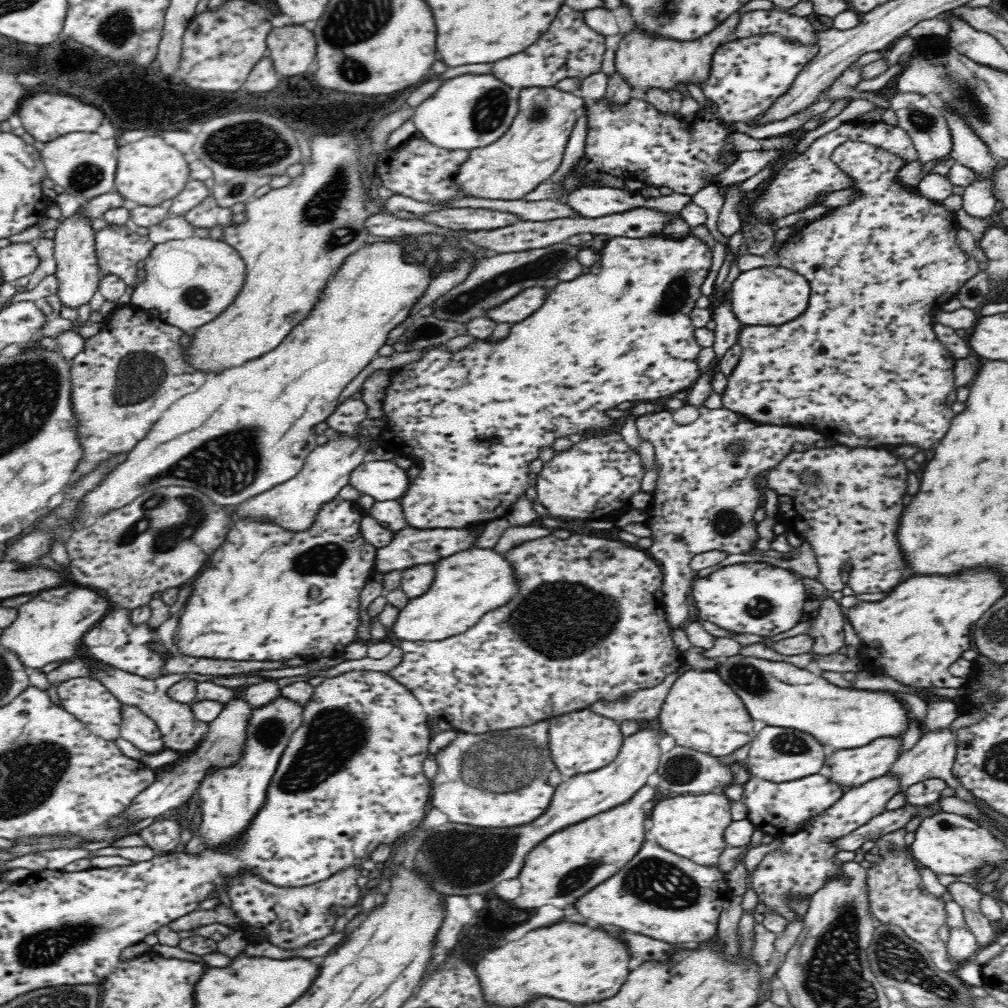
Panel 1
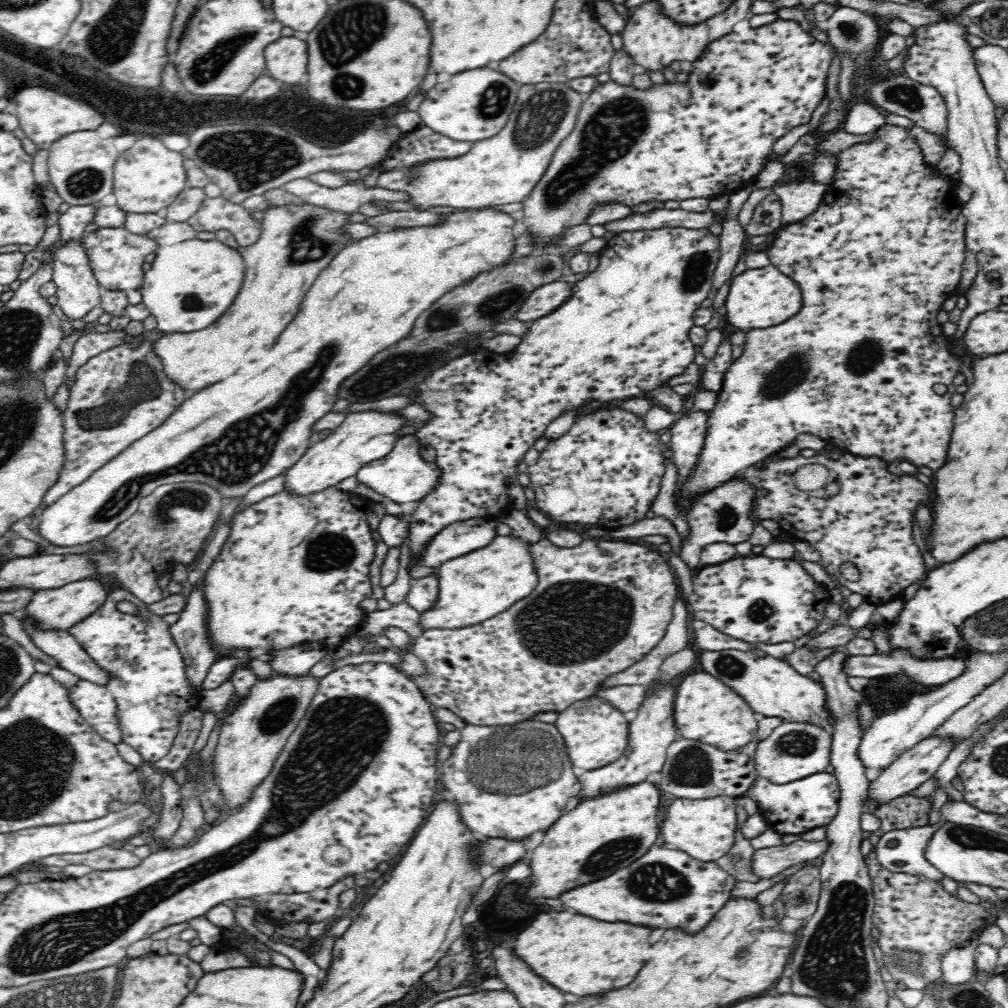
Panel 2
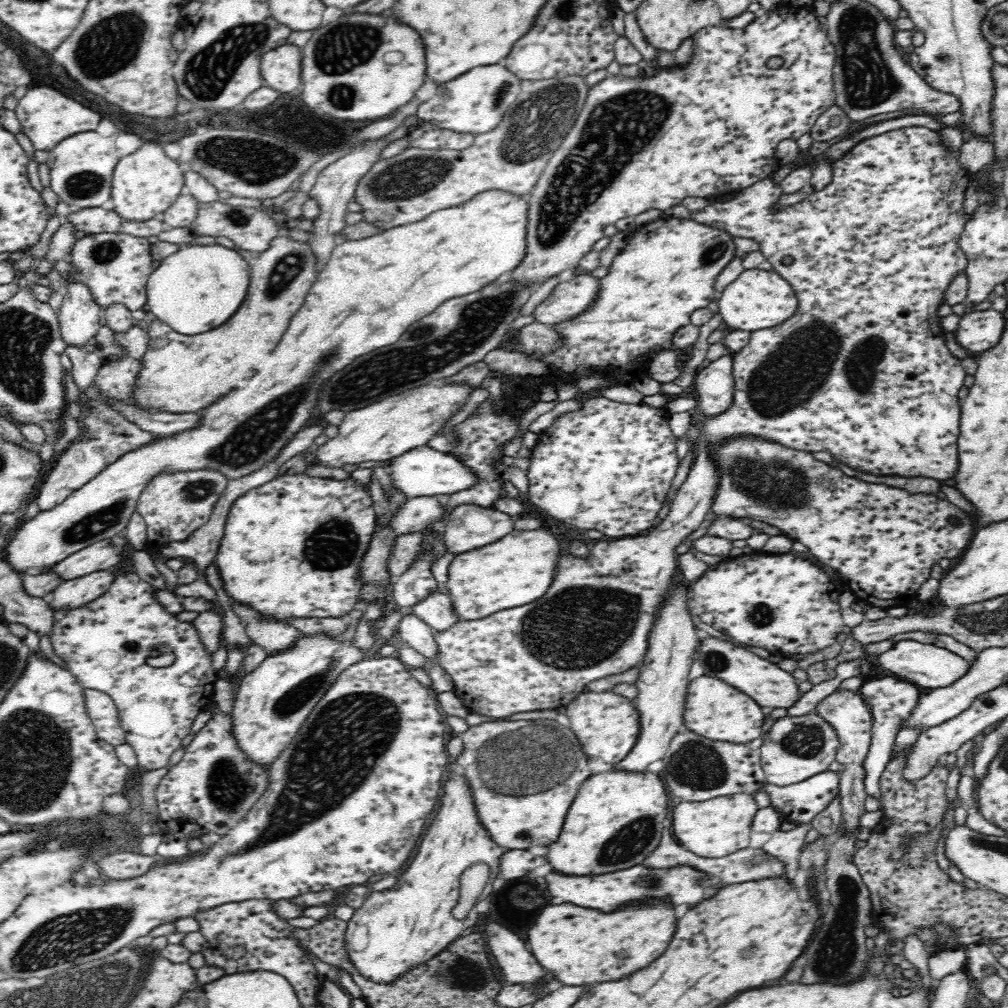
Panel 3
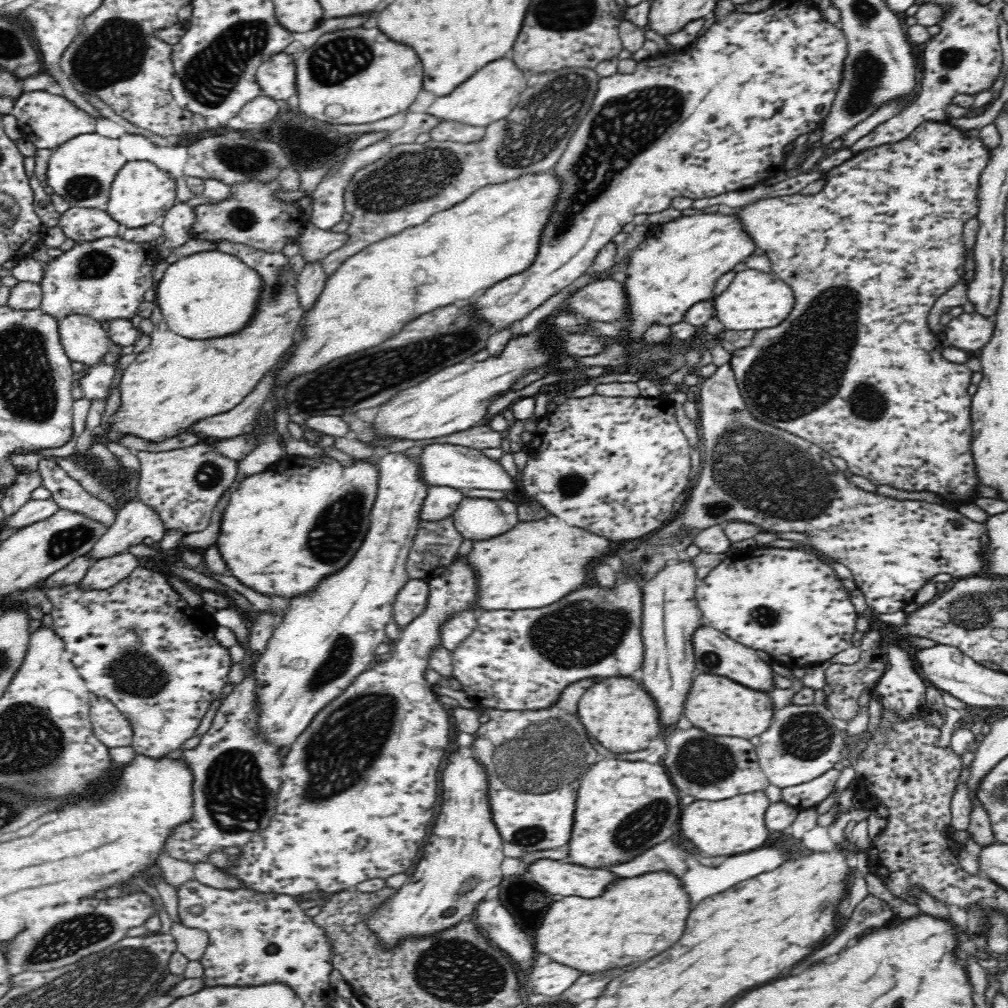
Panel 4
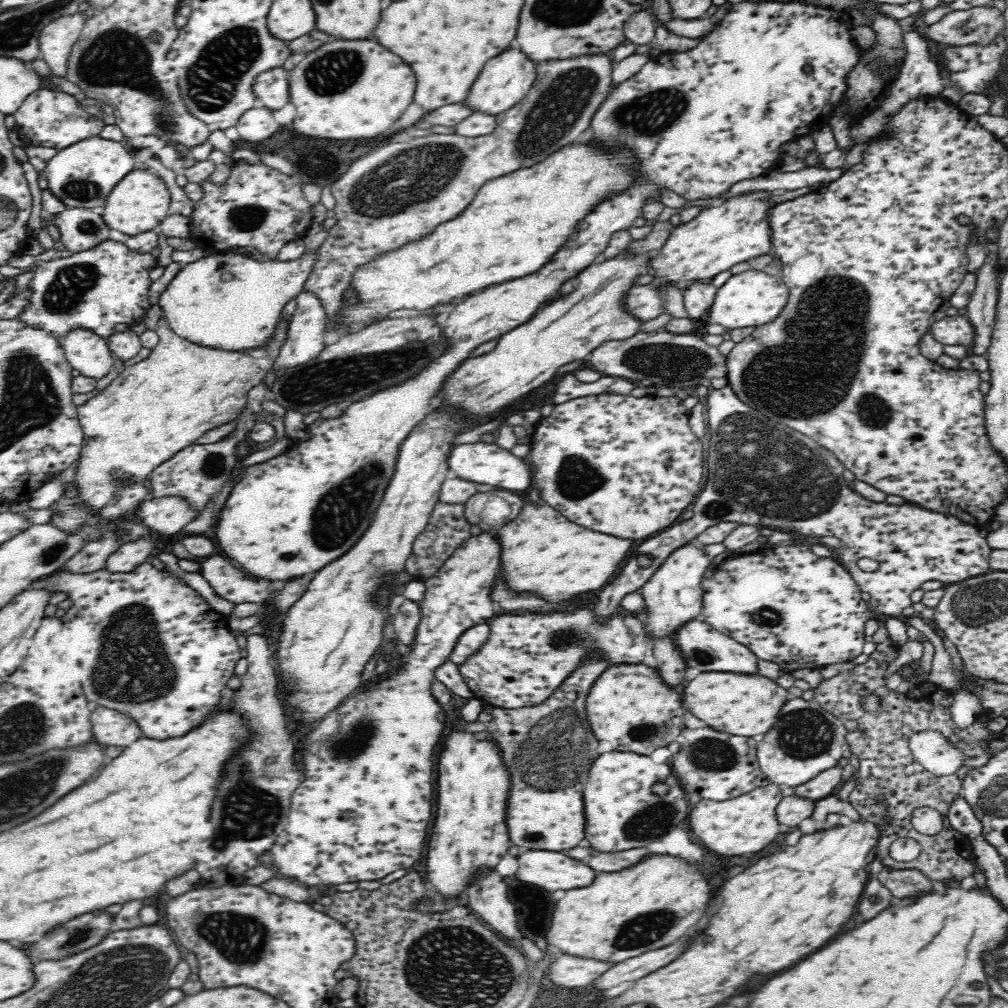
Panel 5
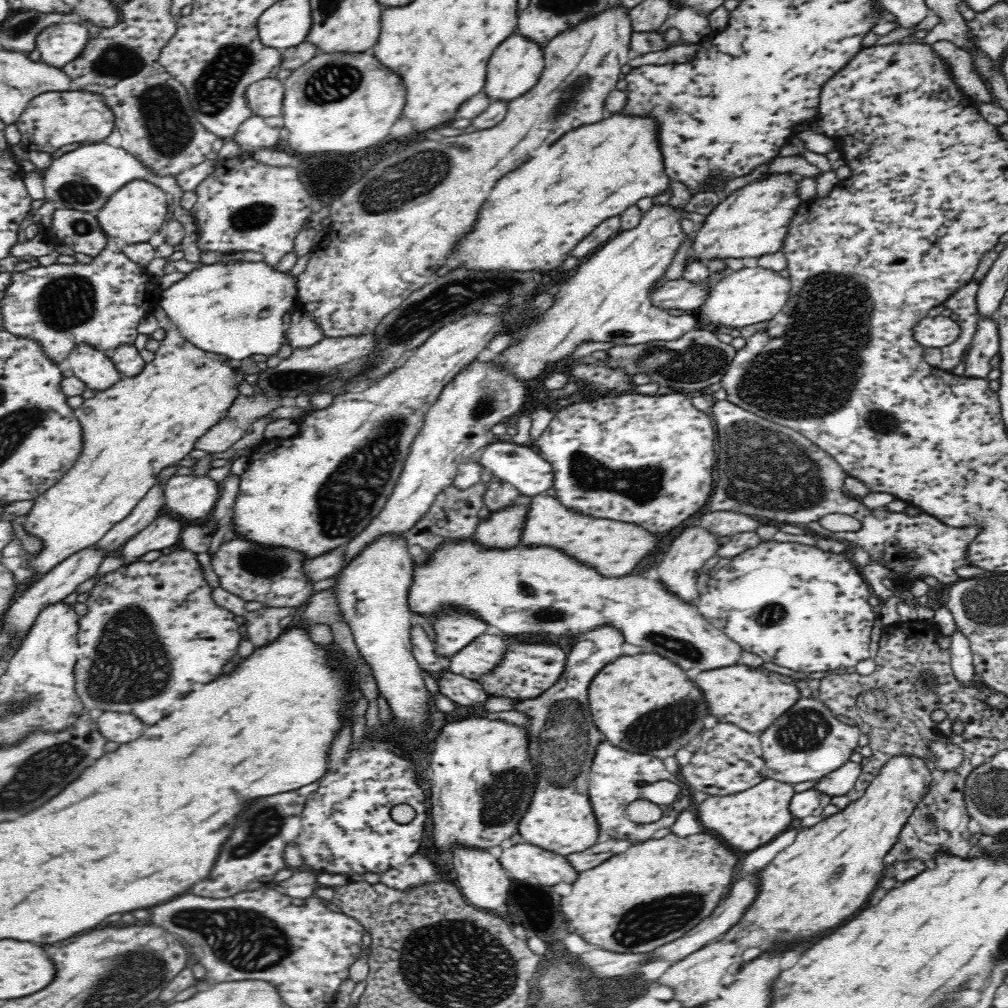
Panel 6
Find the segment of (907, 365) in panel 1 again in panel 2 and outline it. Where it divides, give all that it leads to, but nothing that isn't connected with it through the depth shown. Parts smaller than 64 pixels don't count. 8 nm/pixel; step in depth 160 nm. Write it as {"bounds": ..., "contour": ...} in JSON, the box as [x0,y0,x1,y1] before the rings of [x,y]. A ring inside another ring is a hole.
{"bounds":[674,123,966,518],"contour":[[[886,123],[872,132],[874,138],[868,142],[852,144],[838,155],[834,180],[828,188],[818,208],[792,224],[781,224],[774,230],[771,244],[765,249],[771,264],[780,272],[788,274],[802,290],[804,304],[796,316],[788,322],[772,328],[750,330],[746,334],[743,353],[728,367],[722,385],[722,392],[718,394],[715,408],[708,412],[708,429],[704,446],[701,448],[699,462],[692,468],[688,478],[677,484],[674,490],[674,506],[678,513],[685,518],[687,510],[694,501],[702,495],[721,487],[726,481],[733,479],[742,470],[756,465],[766,457],[774,456],[786,450],[800,434],[812,434],[824,439],[828,447],[840,449],[858,458],[878,458],[887,464],[892,462],[908,462],[913,466],[928,467],[936,472],[942,469],[948,460],[948,444],[953,432],[955,409],[952,407],[954,378],[961,373],[960,357],[949,346],[948,337],[944,335],[942,326],[936,319],[936,313],[942,309],[944,300],[955,294],[956,286],[960,282],[962,265],[966,258],[964,232],[966,217],[962,214],[963,204],[959,200],[957,188],[958,180],[940,172],[936,165],[925,161],[922,149],[916,139],[909,133],[909,128]],[[944,384],[951,389],[946,394],[936,394],[934,386]]]}

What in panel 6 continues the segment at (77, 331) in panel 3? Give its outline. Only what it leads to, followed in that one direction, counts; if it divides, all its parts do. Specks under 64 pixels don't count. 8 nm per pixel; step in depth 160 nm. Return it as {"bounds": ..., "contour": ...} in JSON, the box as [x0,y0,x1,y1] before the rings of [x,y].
{"bounds":[65,345,122,393],"contour":[[[88,345],[74,347],[68,355],[65,366],[72,370],[86,388],[96,393],[109,390],[122,378],[106,352]]]}

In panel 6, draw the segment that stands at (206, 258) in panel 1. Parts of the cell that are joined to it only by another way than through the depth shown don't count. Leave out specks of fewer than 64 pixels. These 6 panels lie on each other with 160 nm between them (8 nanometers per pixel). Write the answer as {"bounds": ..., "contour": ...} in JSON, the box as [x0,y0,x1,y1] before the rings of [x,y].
{"bounds":[159,261,297,363],"contour":[[[264,261],[216,263],[191,271],[180,282],[162,290],[159,304],[180,334],[194,346],[209,353],[222,355],[235,363],[254,356],[262,360],[272,354],[278,355],[278,350],[284,342],[286,327],[282,318],[287,311],[294,308],[297,294],[294,282],[295,278],[277,272]]]}

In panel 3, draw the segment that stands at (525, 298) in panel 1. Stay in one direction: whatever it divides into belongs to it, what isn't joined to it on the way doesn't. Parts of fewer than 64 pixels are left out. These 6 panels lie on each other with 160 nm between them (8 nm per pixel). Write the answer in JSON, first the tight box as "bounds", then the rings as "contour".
{"bounds":[534,273,600,326],"contour":[[[588,273],[570,275],[534,311],[538,323],[551,326],[576,318],[597,299],[600,278]]]}

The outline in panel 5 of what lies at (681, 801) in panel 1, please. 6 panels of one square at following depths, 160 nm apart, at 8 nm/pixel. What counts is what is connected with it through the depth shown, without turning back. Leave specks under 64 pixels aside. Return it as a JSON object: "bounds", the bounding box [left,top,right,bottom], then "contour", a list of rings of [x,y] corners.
{"bounds":[689,783,785,858],"contour":[[[770,783],[720,802],[700,800],[694,810],[689,812],[690,828],[694,834],[692,838],[718,854],[744,858],[752,856],[772,844],[776,836],[785,830],[783,825],[776,822],[776,806],[784,797],[780,785]]]}

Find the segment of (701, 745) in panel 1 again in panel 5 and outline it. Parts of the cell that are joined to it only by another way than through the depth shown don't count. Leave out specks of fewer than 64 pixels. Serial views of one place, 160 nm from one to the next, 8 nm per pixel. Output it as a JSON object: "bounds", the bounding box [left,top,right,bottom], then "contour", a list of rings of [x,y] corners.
{"bounds":[684,672,788,736],"contour":[[[704,672],[684,686],[684,704],[688,710],[720,732],[736,736],[766,734],[778,718],[780,709],[788,702],[788,691],[770,678],[760,674],[720,674]]]}

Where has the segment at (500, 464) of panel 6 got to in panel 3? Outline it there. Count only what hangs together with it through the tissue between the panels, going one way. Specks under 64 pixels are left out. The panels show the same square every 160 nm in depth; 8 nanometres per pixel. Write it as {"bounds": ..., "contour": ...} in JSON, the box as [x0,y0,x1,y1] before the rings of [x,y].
{"bounds":[390,445,479,498],"contour":[[[430,445],[417,446],[410,452],[398,456],[391,463],[391,466],[392,474],[390,476],[394,480],[393,486],[412,498],[416,498],[416,496],[436,496],[436,494],[448,496],[461,490],[468,490],[479,483],[477,474],[469,466],[466,466],[464,461],[460,462],[458,457],[452,455],[452,452],[438,452]]]}

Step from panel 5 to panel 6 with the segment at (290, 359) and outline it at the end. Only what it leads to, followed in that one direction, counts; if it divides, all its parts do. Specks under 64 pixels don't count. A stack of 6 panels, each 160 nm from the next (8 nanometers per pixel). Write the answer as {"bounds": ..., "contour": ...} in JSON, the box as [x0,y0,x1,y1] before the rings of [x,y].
{"bounds":[285,309,324,350],"contour":[[[300,309],[291,310],[291,322],[285,329],[285,336],[292,342],[293,350],[314,346],[324,338],[320,325],[312,321],[308,313],[300,312]]]}

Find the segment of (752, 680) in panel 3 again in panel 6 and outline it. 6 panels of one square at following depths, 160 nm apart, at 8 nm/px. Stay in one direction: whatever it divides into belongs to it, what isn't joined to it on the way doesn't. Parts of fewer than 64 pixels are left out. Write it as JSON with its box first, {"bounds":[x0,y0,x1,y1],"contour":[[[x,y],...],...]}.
{"bounds":[408,538,742,670],"contour":[[[444,538],[446,542],[438,544],[430,556],[426,556],[426,560],[422,560],[420,564],[413,562],[412,568],[412,584],[408,588],[408,607],[410,607],[410,613],[421,615],[430,623],[433,624],[433,620],[441,613],[442,609],[448,607],[448,609],[456,608],[462,613],[470,613],[474,615],[476,619],[480,619],[488,626],[495,626],[500,630],[502,638],[507,642],[510,640],[540,640],[542,638],[550,638],[550,640],[560,640],[560,638],[578,638],[580,634],[586,634],[588,630],[596,630],[598,626],[602,624],[610,624],[610,626],[616,626],[622,634],[624,634],[624,640],[628,644],[634,644],[634,646],[640,646],[648,652],[658,652],[666,658],[670,658],[672,662],[680,664],[684,670],[692,670],[692,668],[698,668],[698,670],[714,670],[714,668],[724,668],[724,666],[732,666],[732,664],[738,664],[738,658],[740,658],[740,652],[742,648],[732,642],[724,632],[720,632],[711,622],[708,622],[707,618],[698,610],[698,607],[694,602],[686,602],[681,598],[678,598],[673,592],[669,592],[665,588],[664,583],[655,575],[652,578],[644,578],[644,576],[624,576],[624,578],[606,578],[602,574],[598,574],[596,568],[592,566],[584,566],[580,562],[576,562],[572,556],[564,554],[562,550],[556,550],[556,548],[550,548],[550,546],[526,546],[525,544],[518,544],[518,546],[512,546],[512,548],[492,548],[491,546],[484,546],[481,542],[478,542],[475,538]]]}

